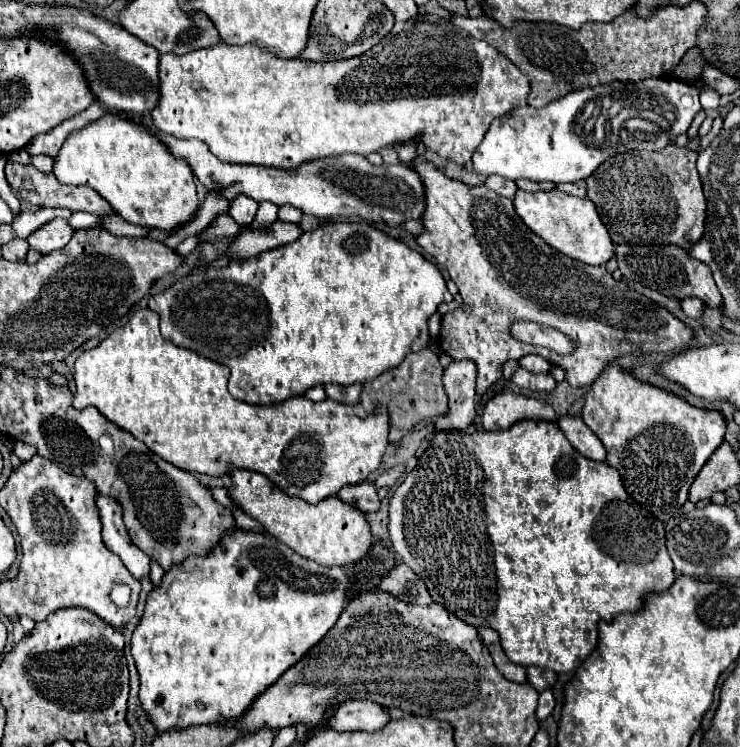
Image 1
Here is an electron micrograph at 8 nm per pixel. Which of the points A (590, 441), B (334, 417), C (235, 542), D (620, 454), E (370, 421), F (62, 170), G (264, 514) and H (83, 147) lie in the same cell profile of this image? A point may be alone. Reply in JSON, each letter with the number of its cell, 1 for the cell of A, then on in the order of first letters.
{"A":1,"B":2,"C":3,"D":4,"E":2,"F":5,"G":6,"H":5}

